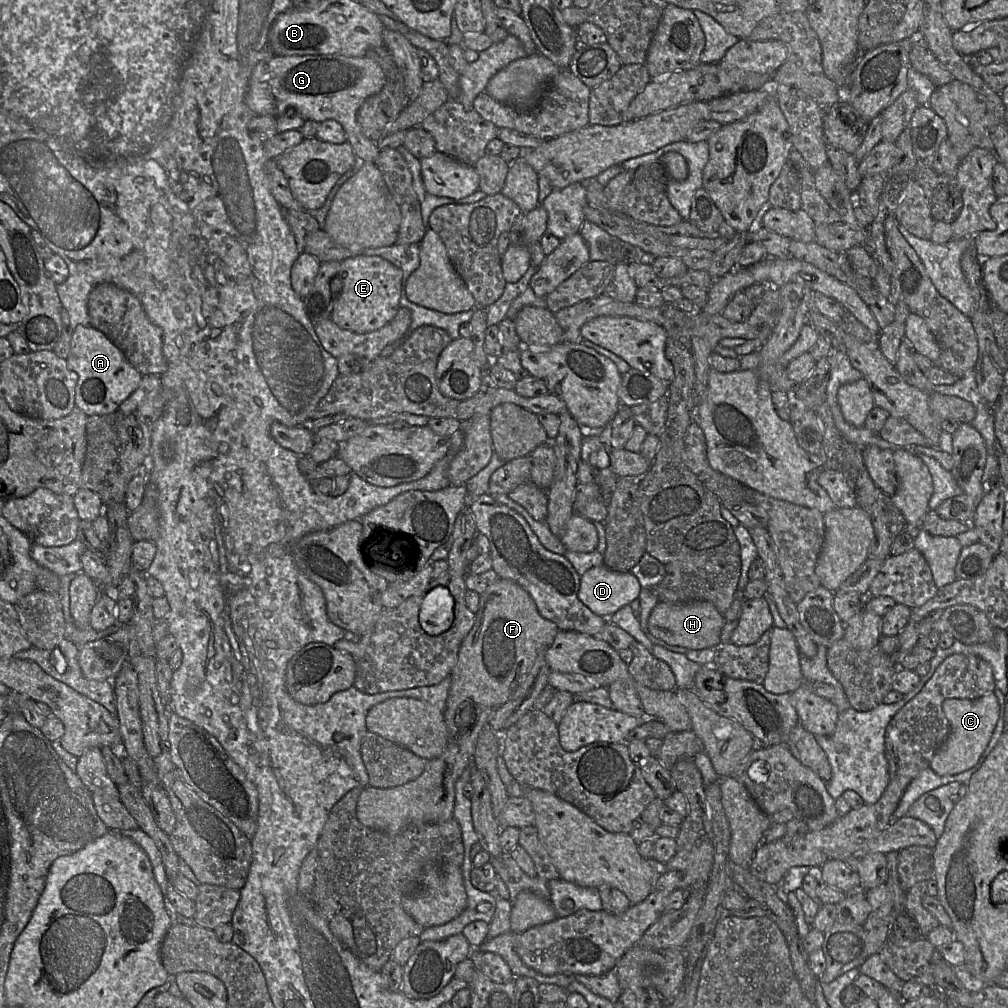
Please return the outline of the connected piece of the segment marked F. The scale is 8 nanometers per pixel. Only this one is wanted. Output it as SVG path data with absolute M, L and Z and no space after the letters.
M499 578L488 584L480 594L475 623L460 646L457 662L449 676L451 685L443 711L448 736L444 752L428 761L423 773L411 782L392 788L365 787L356 807L359 822L371 829L396 833L411 823L439 822L453 818L455 785L470 765L479 734L486 727L492 712L512 697L538 655L547 650L559 631L554 622L541 616L533 598L516 582Z

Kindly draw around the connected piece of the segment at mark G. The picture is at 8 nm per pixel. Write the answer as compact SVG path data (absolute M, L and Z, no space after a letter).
M340 54L306 55L306 56L273 56L258 63L250 77L246 104L255 115L279 117L288 109L295 109L305 120L323 122L328 119L339 122L353 147L359 162L375 161L380 149L377 143L370 140L361 131L357 121L357 111L370 96L378 93L386 81L380 65L369 56L348 57Z

